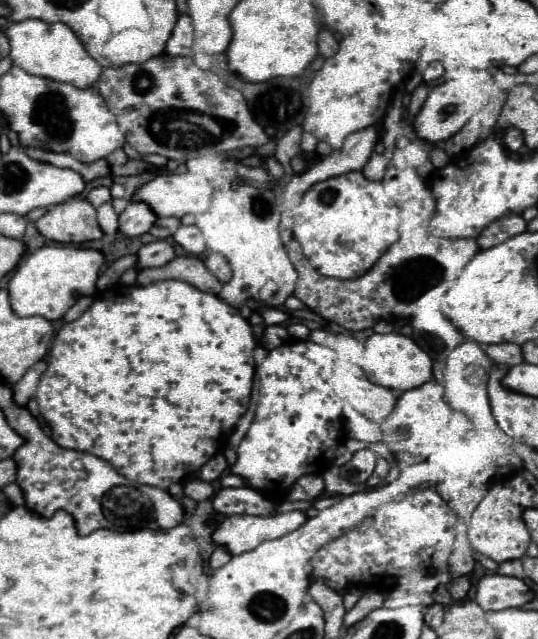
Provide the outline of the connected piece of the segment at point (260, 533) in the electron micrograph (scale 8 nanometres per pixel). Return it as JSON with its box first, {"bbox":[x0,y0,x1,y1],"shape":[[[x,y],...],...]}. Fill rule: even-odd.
{"bbox":[214,510,308,556],"shape":[[[300,510],[270,516],[250,516],[250,514],[228,516],[214,532],[214,540],[216,544],[226,544],[228,550],[236,556],[254,550],[264,540],[274,540],[300,528],[306,520],[308,516]]]}

